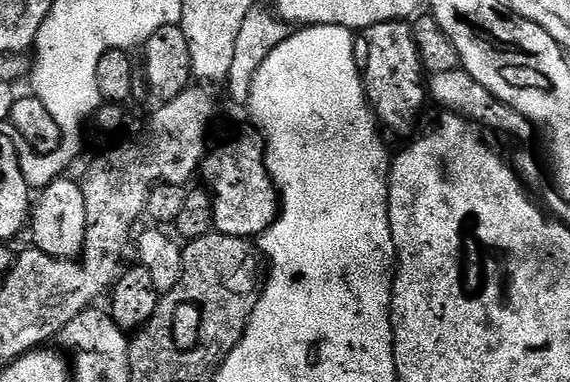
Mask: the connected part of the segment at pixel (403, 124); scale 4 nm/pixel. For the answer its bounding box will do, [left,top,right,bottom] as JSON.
[356,21,430,133]

